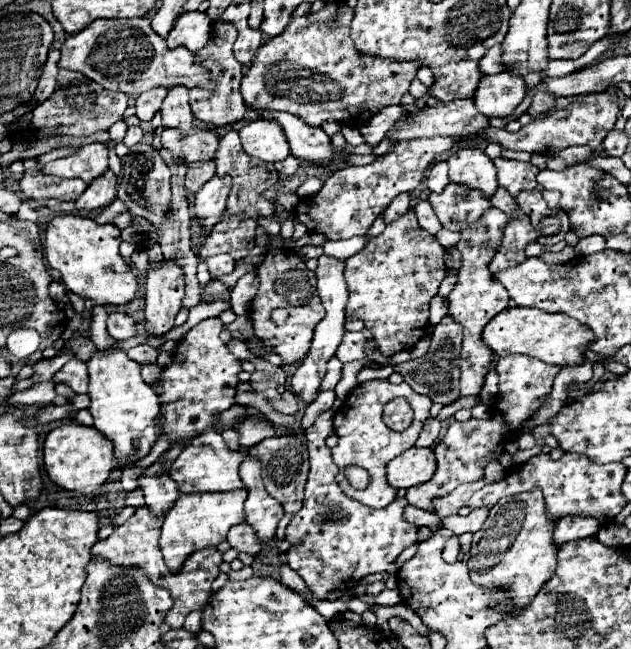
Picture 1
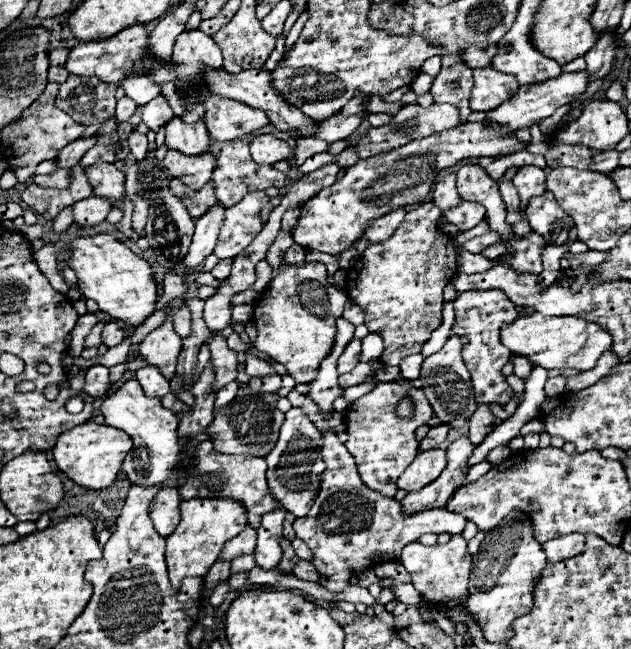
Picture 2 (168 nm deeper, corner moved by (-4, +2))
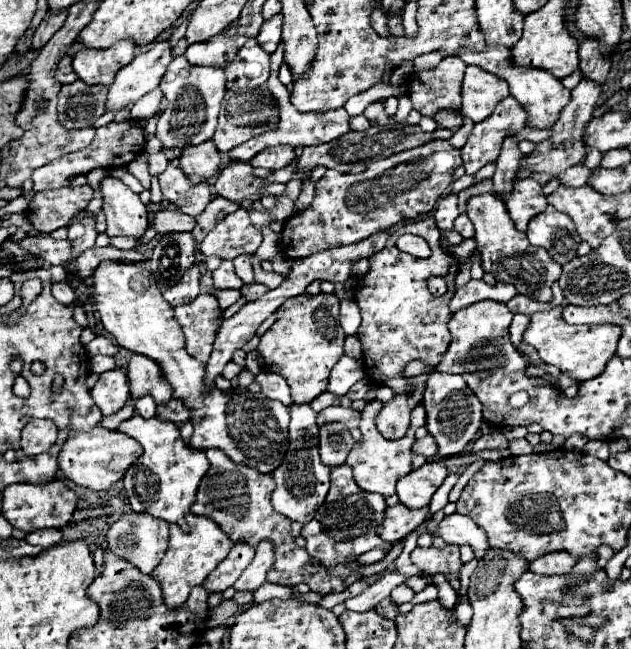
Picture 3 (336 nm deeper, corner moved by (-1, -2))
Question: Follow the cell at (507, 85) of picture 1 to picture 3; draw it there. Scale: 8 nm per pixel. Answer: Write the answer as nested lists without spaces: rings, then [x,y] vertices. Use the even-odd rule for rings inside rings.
[[[468,66],[464,74],[464,84],[462,84],[462,116],[470,118],[472,122],[480,122],[488,118],[496,104],[508,96],[508,84],[478,68],[478,66]]]

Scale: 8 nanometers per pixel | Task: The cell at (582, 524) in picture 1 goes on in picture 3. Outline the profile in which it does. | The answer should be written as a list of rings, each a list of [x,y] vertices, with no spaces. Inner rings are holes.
[[[552,552],[552,554],[540,556],[538,560],[530,562],[528,570],[542,574],[542,576],[554,576],[554,574],[568,574],[574,564],[576,564],[574,556],[566,552]]]

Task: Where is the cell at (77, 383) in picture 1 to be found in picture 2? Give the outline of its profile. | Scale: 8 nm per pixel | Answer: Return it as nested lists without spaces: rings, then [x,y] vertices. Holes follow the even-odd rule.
[[[91,366],[85,374],[85,388],[83,390],[93,398],[107,394],[107,390],[109,390],[109,368]]]

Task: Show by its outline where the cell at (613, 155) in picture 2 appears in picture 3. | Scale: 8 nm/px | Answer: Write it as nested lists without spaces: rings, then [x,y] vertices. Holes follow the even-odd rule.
[[[574,166],[574,168],[568,168],[564,174],[558,176],[560,184],[562,186],[568,186],[568,188],[578,188],[578,186],[584,186],[588,182],[588,176],[590,176],[590,168],[586,166]]]

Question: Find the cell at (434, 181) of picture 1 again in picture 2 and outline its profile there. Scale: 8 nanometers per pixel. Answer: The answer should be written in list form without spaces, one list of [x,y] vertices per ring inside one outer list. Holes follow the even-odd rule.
[[[445,174],[437,184],[435,184],[435,190],[433,190],[433,202],[445,210],[445,208],[451,208],[453,204],[457,204],[461,198],[457,194],[457,188],[455,188],[455,174]]]

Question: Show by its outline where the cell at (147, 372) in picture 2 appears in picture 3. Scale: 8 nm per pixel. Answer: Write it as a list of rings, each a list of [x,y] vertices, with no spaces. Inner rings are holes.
[[[144,396],[142,400],[136,400],[134,406],[136,406],[138,416],[142,416],[142,418],[154,418],[156,416],[156,404],[148,396]]]

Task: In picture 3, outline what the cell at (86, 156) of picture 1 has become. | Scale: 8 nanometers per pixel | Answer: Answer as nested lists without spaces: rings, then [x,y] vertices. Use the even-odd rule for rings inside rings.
[[[104,178],[100,184],[104,194],[102,212],[106,216],[106,234],[112,236],[130,236],[140,240],[148,228],[146,206],[140,196],[134,194],[126,184],[118,178]]]

